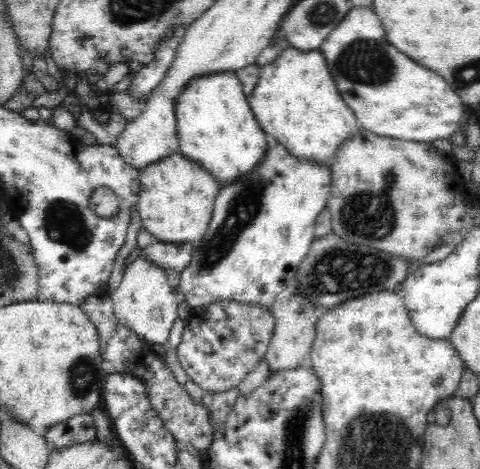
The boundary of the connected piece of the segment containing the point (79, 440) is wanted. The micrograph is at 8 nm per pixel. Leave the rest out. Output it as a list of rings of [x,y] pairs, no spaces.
[[[79,413],[67,421],[52,425],[44,435],[50,450],[65,449],[69,445],[87,444],[96,439],[91,413]]]

